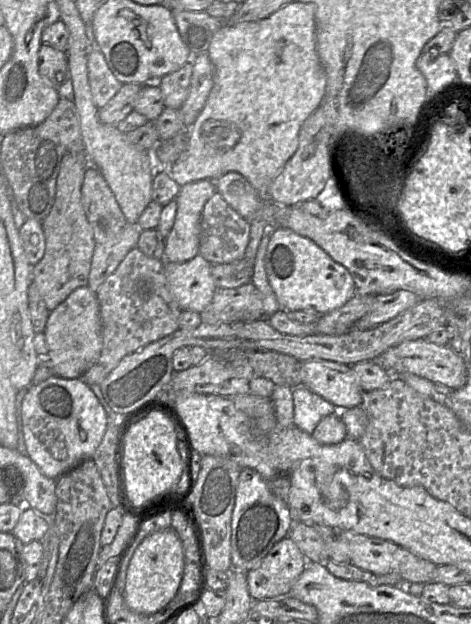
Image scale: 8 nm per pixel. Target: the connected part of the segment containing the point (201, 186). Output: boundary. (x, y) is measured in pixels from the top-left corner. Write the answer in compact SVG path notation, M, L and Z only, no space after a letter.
M200 179L187 183L180 188L176 197L177 213L170 234L165 238L163 262L183 263L191 260L199 253L200 225L202 211L206 202L217 191L215 181Z

